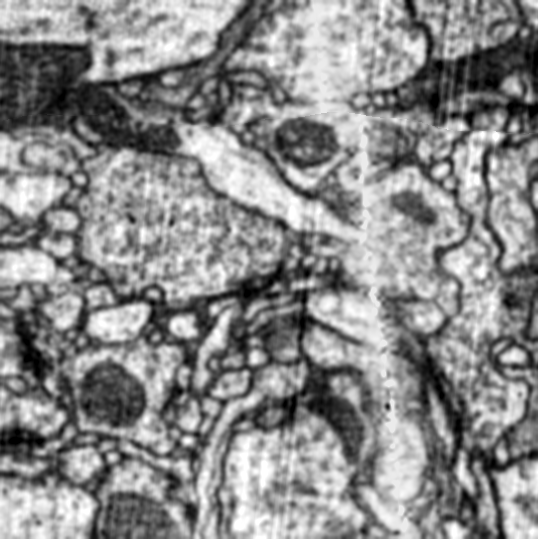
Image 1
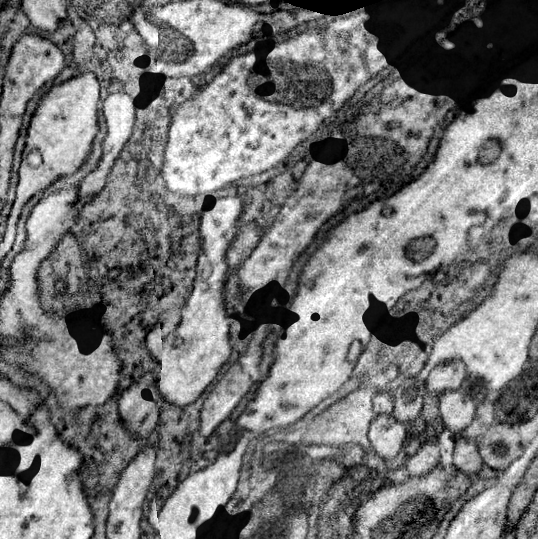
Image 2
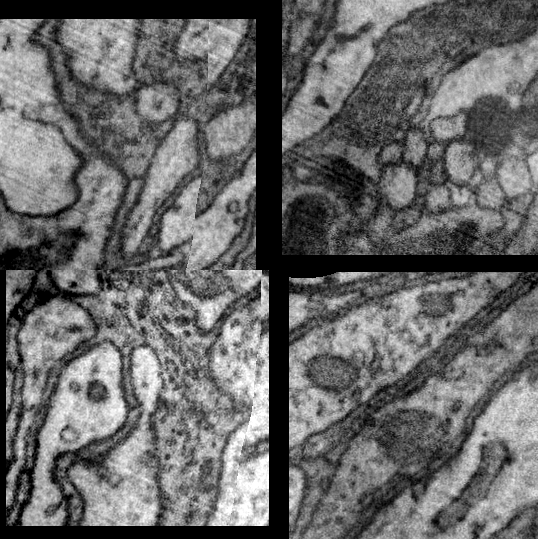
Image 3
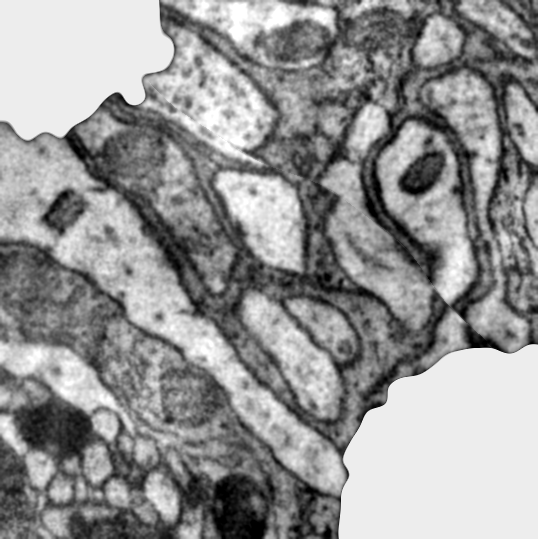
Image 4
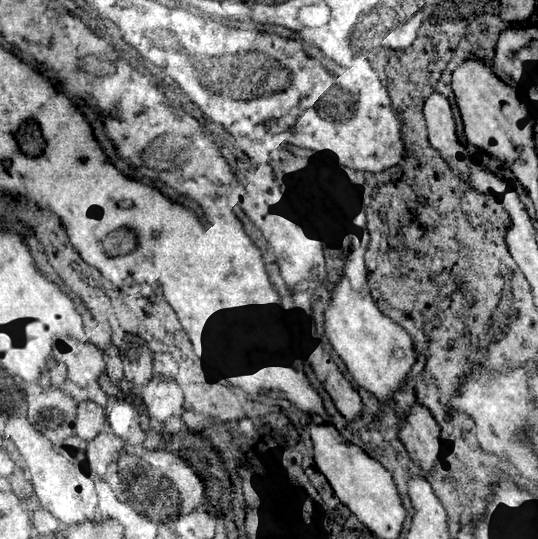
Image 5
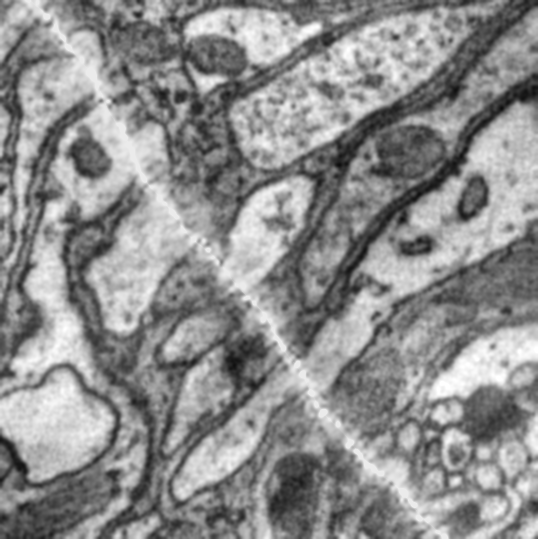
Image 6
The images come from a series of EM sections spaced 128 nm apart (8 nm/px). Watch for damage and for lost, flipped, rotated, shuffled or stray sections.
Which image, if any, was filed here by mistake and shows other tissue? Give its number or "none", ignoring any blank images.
1

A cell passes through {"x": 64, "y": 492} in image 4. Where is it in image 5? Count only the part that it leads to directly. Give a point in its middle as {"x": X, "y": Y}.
{"x": 91, "y": 418}

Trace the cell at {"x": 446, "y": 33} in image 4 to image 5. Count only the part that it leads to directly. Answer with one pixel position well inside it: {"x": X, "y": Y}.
{"x": 519, "y": 0}

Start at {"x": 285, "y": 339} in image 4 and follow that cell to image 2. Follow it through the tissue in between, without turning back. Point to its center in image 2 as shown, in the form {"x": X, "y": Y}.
{"x": 125, "y": 504}

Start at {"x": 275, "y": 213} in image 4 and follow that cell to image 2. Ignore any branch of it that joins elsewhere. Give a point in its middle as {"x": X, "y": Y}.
{"x": 187, "y": 360}

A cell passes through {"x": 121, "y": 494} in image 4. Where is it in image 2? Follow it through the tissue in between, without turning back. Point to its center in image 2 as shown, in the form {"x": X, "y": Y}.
{"x": 423, "y": 461}

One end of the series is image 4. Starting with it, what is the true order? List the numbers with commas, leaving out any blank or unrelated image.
4, 6, 3, 2, 5

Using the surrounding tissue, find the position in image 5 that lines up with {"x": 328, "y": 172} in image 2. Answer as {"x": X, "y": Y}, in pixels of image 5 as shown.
{"x": 197, "y": 169}

